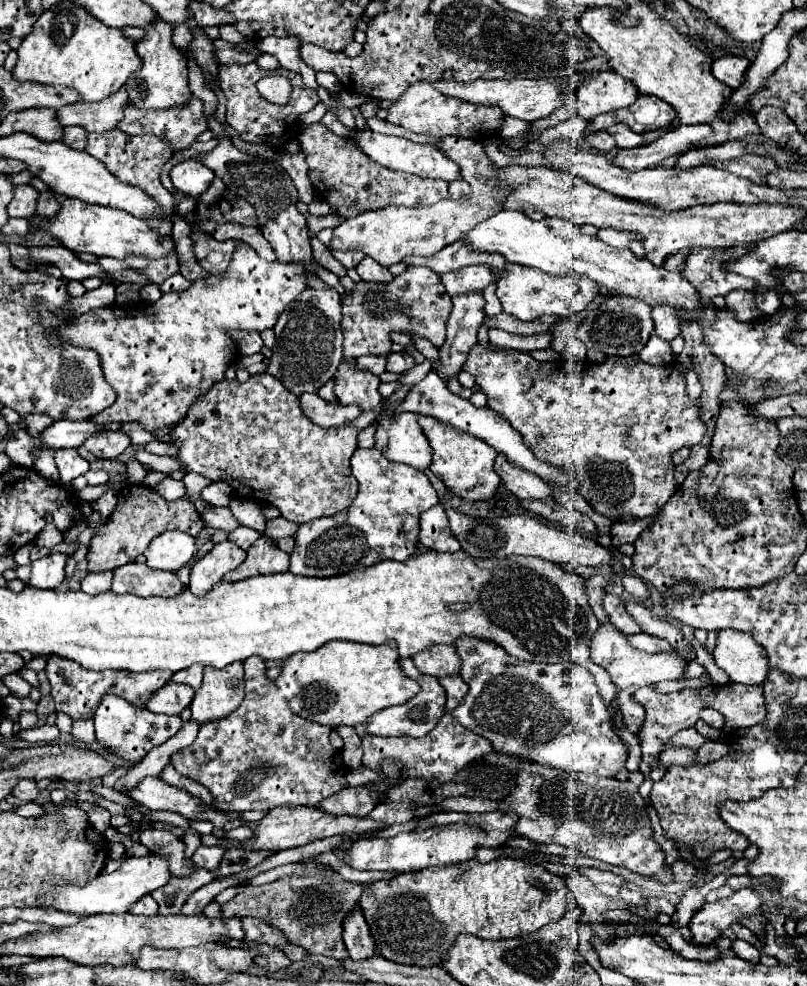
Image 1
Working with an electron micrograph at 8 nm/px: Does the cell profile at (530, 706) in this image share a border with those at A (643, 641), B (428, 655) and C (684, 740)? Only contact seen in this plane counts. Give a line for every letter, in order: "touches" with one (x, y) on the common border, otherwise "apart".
A: apart
B: touches (459, 658)
C: apart

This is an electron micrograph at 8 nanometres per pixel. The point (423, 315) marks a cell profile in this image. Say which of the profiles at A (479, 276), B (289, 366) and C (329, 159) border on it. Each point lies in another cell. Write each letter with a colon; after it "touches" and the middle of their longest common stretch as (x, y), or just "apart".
A: touches (444, 286)
B: touches (341, 328)
C: apart

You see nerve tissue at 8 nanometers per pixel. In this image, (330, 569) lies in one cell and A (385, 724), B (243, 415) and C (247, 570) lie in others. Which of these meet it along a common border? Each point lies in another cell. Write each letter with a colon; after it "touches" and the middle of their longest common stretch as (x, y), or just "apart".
A: apart
B: touches (350, 503)
C: touches (289, 561)

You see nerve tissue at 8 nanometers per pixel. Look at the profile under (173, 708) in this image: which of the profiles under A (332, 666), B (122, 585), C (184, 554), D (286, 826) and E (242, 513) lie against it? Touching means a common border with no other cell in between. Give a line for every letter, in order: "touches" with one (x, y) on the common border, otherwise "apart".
A: apart
B: apart
C: apart
D: apart
E: apart

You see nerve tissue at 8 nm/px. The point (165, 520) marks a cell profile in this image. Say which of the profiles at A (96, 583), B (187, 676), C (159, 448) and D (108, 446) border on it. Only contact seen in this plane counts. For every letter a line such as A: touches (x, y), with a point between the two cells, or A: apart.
A: touches (100, 571)
B: apart
C: apart
D: apart

